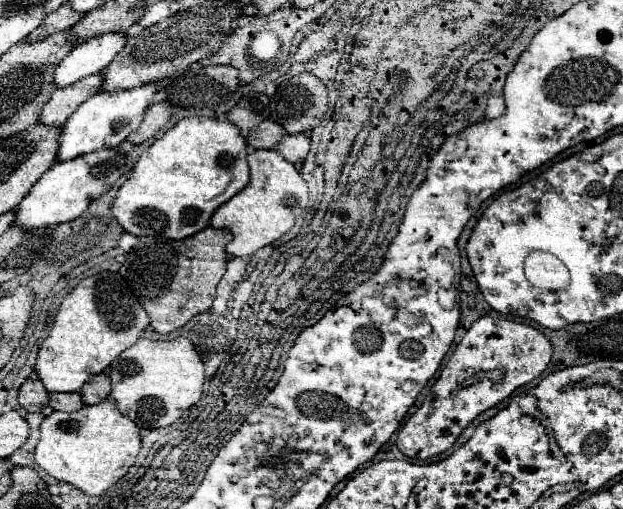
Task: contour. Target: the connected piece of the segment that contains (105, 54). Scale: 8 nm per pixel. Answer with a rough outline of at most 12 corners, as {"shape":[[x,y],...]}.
{"shape":[[123,33],[79,43],[55,69],[63,89],[103,71],[125,47]]}

